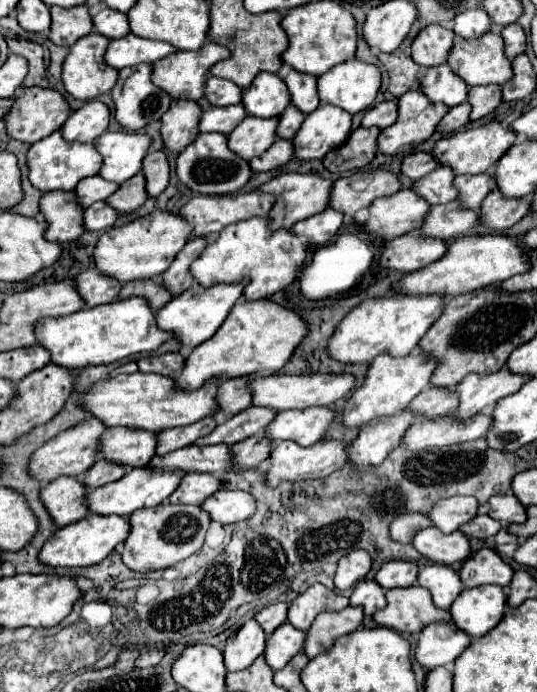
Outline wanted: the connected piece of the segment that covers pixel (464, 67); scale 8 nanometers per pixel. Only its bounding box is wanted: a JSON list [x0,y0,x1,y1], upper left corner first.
[447,31,513,85]

